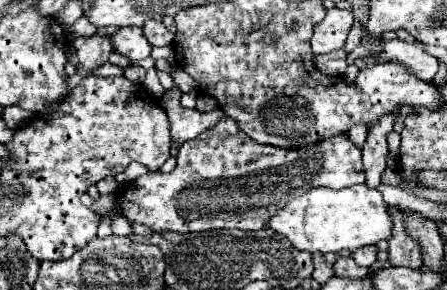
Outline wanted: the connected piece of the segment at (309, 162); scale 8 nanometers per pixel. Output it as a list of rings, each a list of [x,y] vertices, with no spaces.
[[[225,117],[215,127],[209,127],[207,131],[203,131],[191,141],[185,141],[179,147],[177,167],[171,173],[159,173],[159,171],[145,173],[135,181],[127,183],[123,189],[119,189],[115,193],[115,207],[129,223],[141,223],[155,231],[191,233],[191,231],[209,231],[209,229],[223,229],[223,227],[257,231],[277,209],[289,203],[293,193],[303,195],[313,187],[341,189],[365,182],[362,151],[347,139],[347,135],[331,137],[321,143],[333,143],[333,147],[321,147],[319,143],[313,143],[301,149],[279,149],[271,145],[259,145],[241,129],[237,129],[237,123],[233,119]]]

